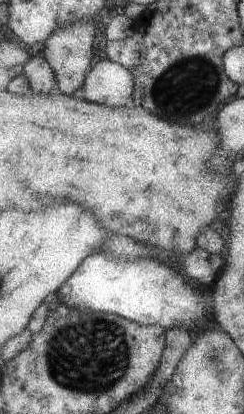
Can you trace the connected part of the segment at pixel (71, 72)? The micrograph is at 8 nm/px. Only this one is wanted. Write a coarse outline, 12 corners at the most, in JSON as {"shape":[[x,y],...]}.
{"shape":[[98,20],[57,28],[45,42],[57,91],[72,95],[93,65]]}

